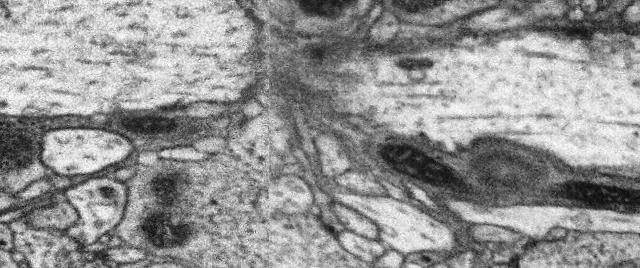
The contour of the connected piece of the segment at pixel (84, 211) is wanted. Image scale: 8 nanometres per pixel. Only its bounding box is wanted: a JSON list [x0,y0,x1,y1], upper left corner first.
[63,175,128,246]

